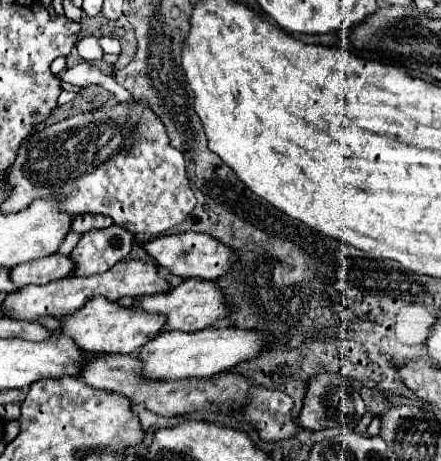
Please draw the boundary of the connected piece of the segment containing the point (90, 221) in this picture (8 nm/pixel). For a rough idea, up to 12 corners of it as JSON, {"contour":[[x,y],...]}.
{"contour":[[78,215],[72,231],[88,233],[92,229],[112,227],[114,221],[104,215]]}

